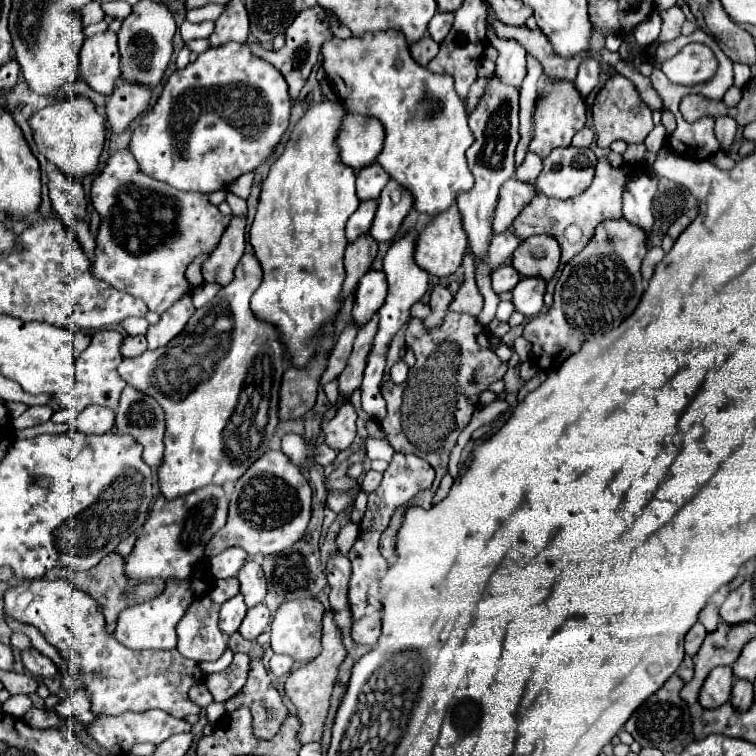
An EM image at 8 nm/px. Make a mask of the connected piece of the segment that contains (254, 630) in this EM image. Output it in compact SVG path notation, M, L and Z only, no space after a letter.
M256 605L252 609L248 609L242 625L240 625L240 635L248 641L254 641L260 633L266 631L270 623L270 611L266 605Z

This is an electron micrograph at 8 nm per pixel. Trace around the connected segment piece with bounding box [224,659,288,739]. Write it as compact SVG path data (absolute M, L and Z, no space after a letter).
M261 659L250 661L248 678L242 693L228 699L224 705L226 711L248 705L252 711L252 733L258 739L272 739L288 715L282 697L270 683L268 671Z

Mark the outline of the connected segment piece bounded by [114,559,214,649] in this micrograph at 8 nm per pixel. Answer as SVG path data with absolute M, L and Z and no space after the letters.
M202 559L194 567L188 581L180 581L176 577L170 577L170 579L166 579L166 589L158 597L124 609L118 617L114 637L130 649L174 649L178 621L184 617L190 603L194 603L196 599L210 593L212 585L214 585L214 575L210 573L210 563L208 563L208 559Z

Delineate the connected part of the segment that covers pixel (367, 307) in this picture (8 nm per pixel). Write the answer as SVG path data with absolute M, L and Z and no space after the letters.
M368 271L358 287L356 287L356 305L352 309L352 319L358 327L362 327L380 307L382 307L382 301L386 299L386 277L382 271Z

